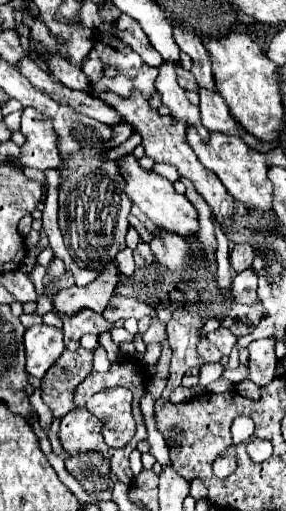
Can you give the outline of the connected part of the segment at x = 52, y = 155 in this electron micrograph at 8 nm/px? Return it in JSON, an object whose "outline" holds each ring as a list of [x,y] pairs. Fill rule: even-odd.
{"outline":[[[23,109],[21,133],[27,137],[27,143],[21,147],[19,163],[35,169],[57,169],[61,159],[57,155],[57,137],[51,123],[43,123],[43,117],[35,109]]]}

